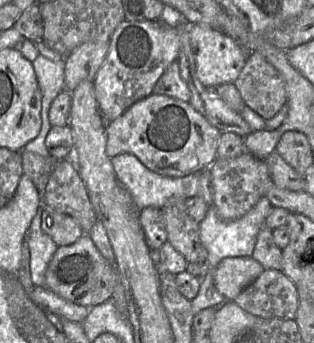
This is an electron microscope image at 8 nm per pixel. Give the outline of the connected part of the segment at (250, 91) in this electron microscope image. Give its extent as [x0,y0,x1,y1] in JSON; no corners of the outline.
[234,51,287,120]

